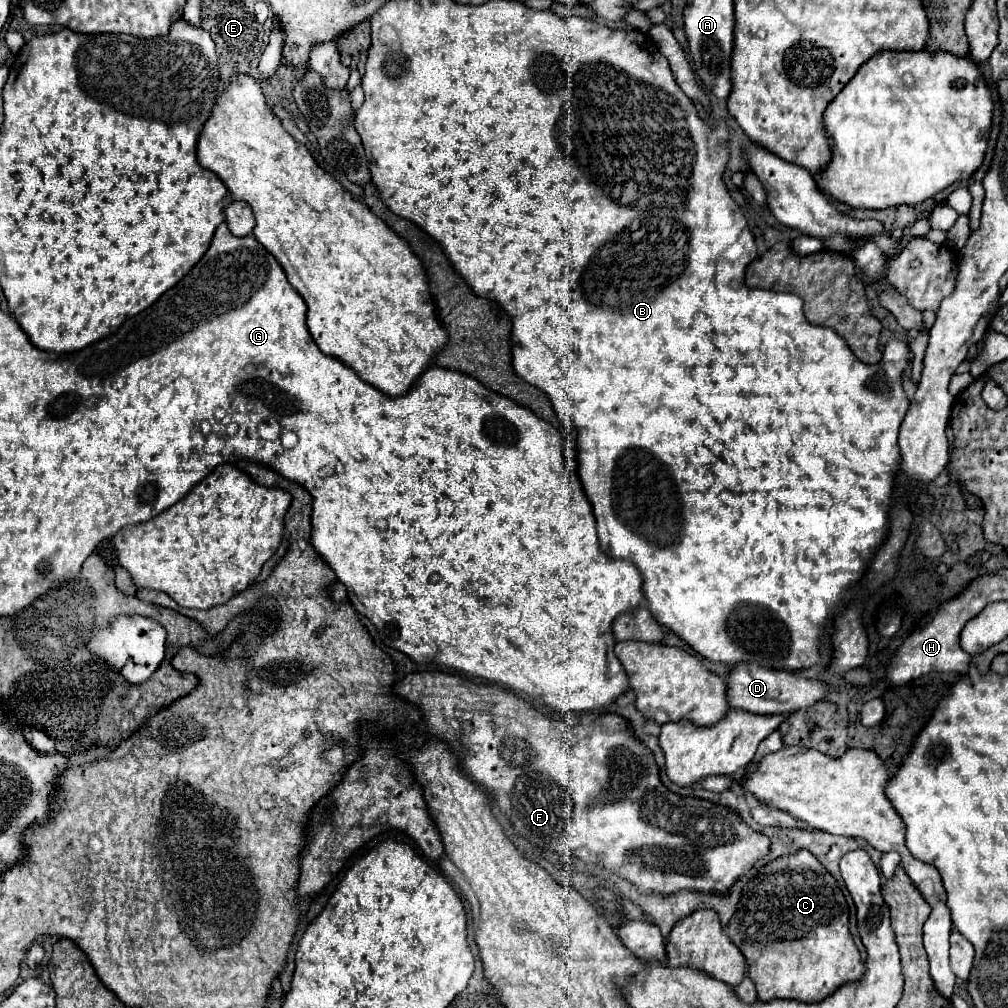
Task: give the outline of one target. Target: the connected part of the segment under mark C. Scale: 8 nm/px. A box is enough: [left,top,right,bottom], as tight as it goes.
[727,848,865,1002]

